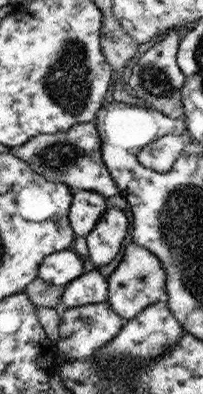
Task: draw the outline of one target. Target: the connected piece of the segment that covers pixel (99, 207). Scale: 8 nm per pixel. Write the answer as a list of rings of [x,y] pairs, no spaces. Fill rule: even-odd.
[[[78,191],[72,196],[72,228],[76,228],[76,236],[86,237],[97,223],[99,216],[104,214],[106,210],[107,198],[92,191]]]

